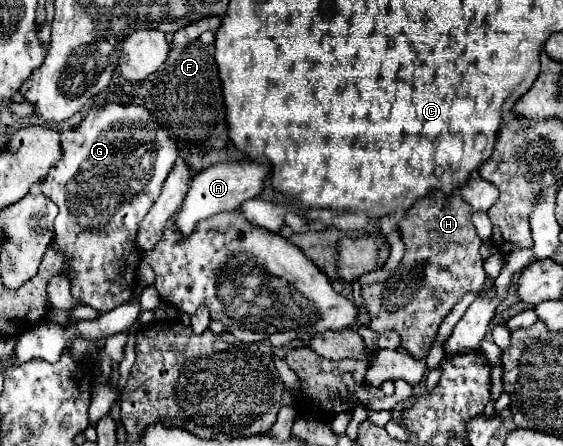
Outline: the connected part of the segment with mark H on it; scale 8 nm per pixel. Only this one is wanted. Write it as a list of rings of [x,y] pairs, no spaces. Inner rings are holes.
[[[432,191],[418,199],[400,221],[404,255],[400,265],[384,279],[362,287],[364,307],[370,315],[370,329],[376,333],[396,331],[400,345],[414,357],[424,359],[436,341],[440,323],[452,307],[476,285],[484,285],[486,271],[480,259],[480,237],[470,221],[472,209],[460,197],[460,191],[444,195]],[[424,237],[424,245],[422,245]]]

